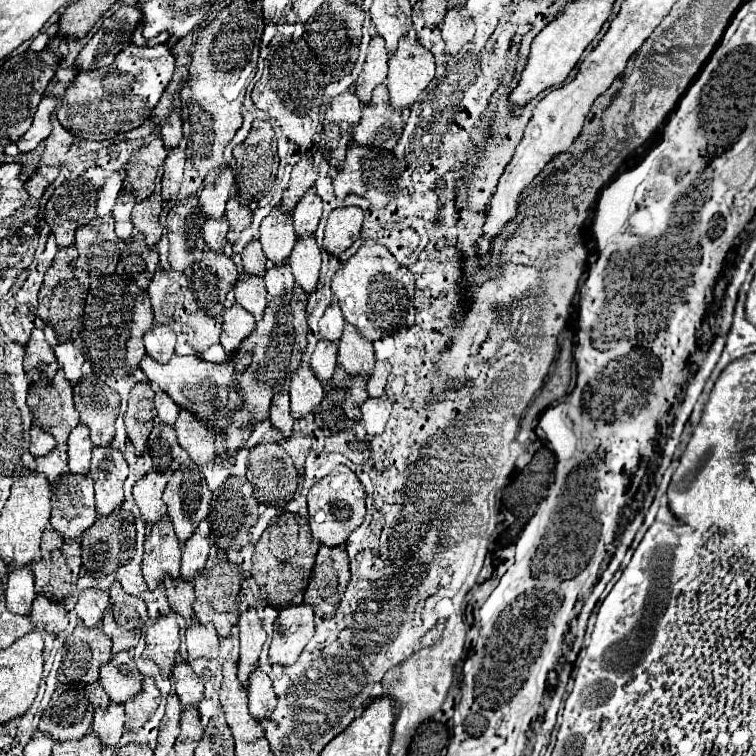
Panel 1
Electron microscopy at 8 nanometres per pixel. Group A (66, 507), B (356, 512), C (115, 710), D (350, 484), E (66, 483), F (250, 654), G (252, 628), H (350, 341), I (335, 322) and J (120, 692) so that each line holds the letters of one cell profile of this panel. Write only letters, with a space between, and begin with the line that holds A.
A E
B D
C
F G
H
I
J

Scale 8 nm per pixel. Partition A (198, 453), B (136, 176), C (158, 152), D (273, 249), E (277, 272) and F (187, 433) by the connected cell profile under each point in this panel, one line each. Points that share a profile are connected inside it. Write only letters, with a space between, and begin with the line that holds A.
A F
B C
D
E

